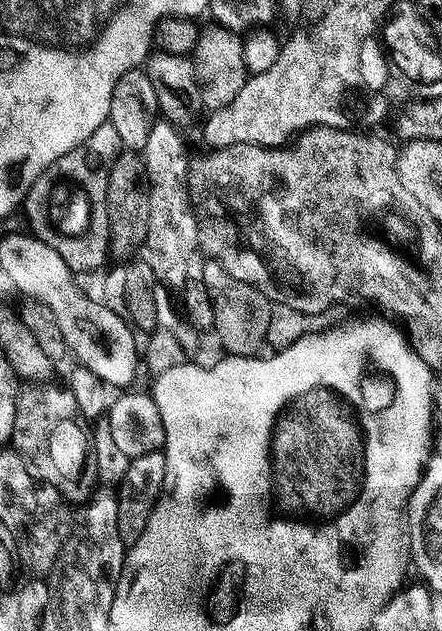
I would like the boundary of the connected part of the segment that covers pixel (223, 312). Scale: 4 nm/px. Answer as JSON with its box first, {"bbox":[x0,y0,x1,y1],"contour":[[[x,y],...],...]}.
{"bbox":[200,261,272,358],"contour":[[[214,261],[202,262],[202,274],[200,280],[208,288],[208,296],[214,305],[214,329],[213,333],[220,336],[220,344],[227,355],[235,358],[252,358],[259,353],[261,346],[267,345],[268,320],[272,320],[272,303],[257,288],[241,283],[236,277],[230,276],[227,271]]]}

